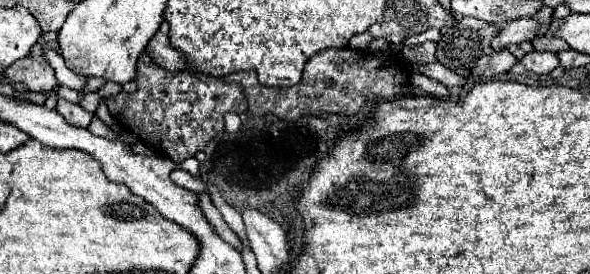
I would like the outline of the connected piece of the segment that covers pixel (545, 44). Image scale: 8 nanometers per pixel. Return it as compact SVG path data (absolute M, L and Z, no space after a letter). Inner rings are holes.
M546 33L544 37L536 37L536 39L532 41L532 45L534 45L536 51L550 51L550 53L558 53L558 51L562 51L562 49L568 49L566 41L554 37L552 33Z

